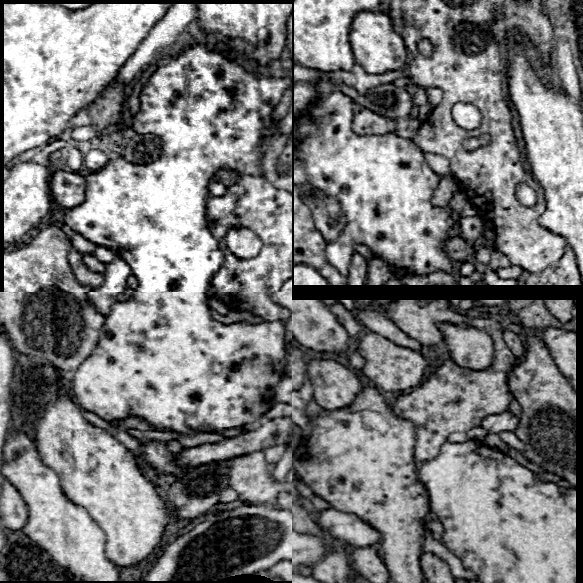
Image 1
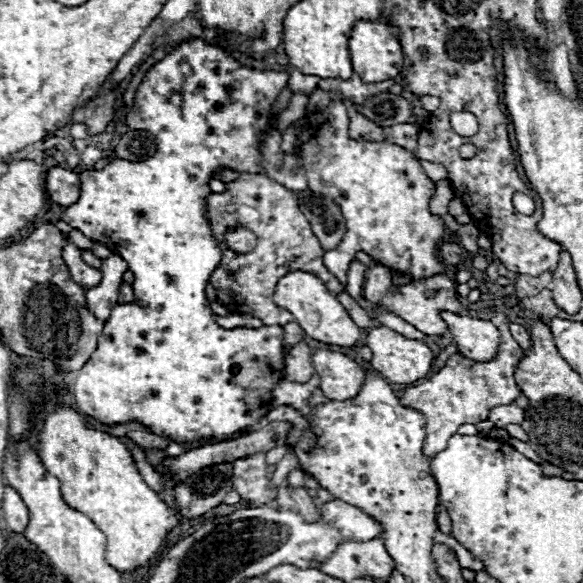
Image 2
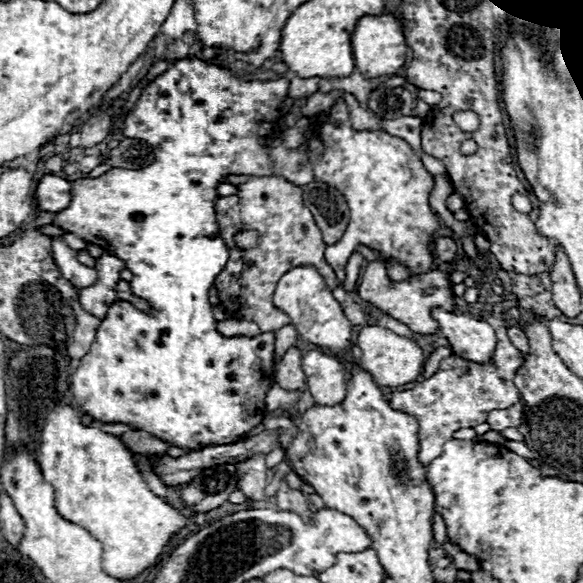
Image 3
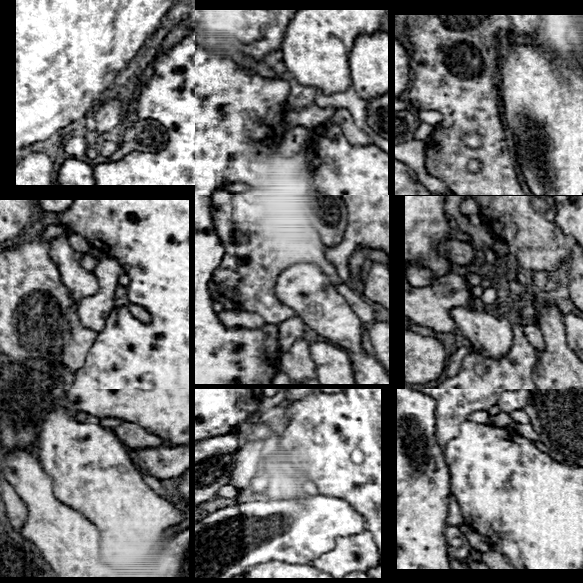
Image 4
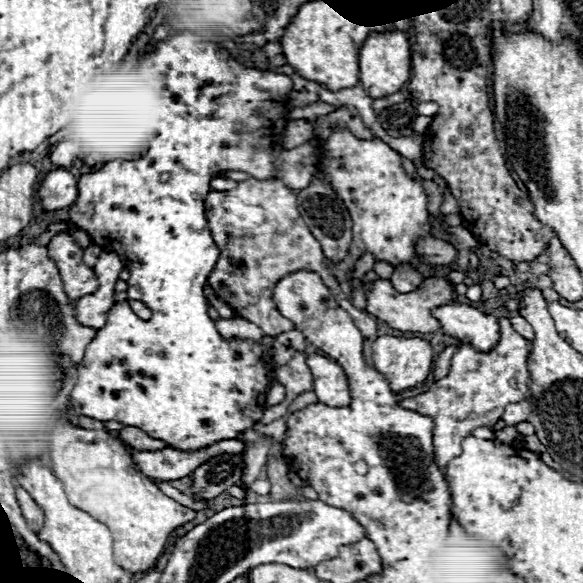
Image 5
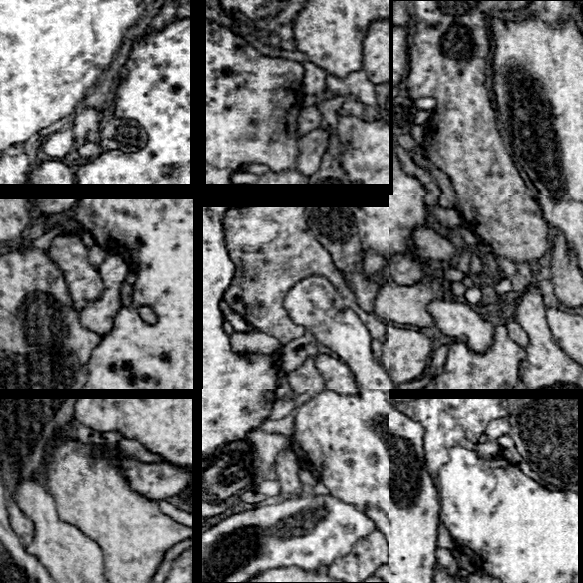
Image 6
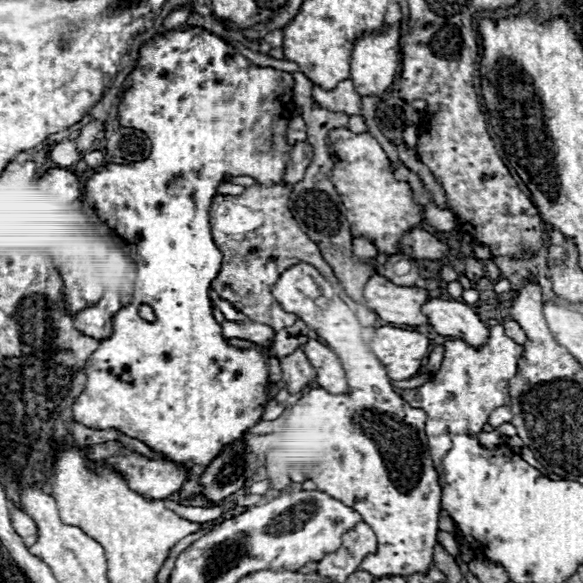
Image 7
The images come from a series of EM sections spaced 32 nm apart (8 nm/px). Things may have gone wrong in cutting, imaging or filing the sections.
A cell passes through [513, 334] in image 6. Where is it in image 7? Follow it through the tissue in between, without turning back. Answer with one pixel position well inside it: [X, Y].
[513, 330]

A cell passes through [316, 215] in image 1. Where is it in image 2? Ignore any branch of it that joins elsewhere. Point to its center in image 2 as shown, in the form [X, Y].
[327, 222]

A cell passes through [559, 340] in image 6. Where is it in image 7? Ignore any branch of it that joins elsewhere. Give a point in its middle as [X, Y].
[570, 330]

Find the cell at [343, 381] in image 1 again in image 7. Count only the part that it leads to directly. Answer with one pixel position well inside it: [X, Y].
[330, 374]

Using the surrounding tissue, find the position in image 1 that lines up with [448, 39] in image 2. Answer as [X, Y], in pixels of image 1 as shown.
[450, 32]

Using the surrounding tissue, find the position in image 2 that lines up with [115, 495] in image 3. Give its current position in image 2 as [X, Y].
[117, 491]

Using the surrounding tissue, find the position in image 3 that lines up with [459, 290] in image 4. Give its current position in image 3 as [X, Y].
[439, 287]

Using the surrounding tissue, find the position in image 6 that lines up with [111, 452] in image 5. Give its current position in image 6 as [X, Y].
[107, 465]

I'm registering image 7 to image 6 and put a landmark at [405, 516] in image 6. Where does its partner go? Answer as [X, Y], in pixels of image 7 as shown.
[406, 499]

